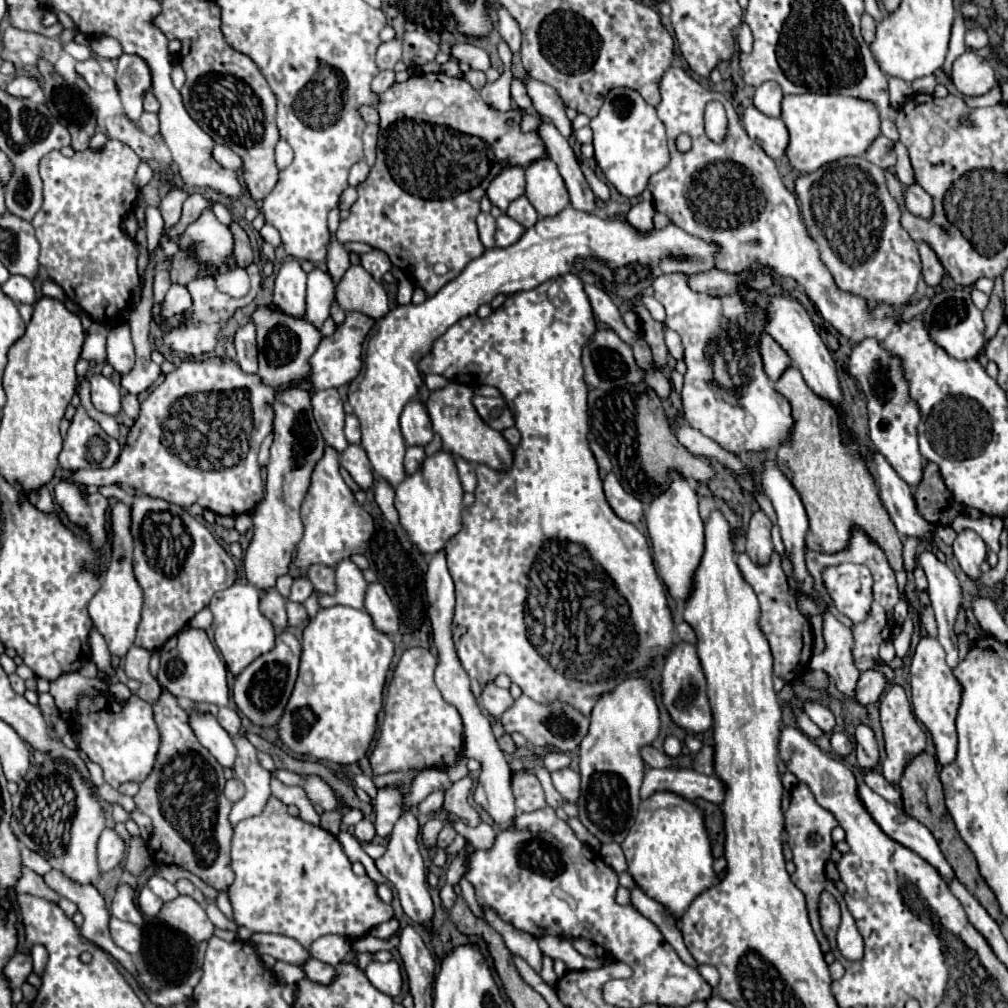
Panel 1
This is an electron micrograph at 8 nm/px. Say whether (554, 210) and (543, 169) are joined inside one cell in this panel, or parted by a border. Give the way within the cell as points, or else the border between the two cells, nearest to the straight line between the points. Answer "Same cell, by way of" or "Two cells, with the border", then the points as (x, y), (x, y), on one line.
Same cell, by way of (555, 189)

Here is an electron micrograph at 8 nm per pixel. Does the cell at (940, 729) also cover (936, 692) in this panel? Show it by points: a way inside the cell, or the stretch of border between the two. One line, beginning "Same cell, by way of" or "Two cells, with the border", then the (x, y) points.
Same cell, by way of (937, 711)

